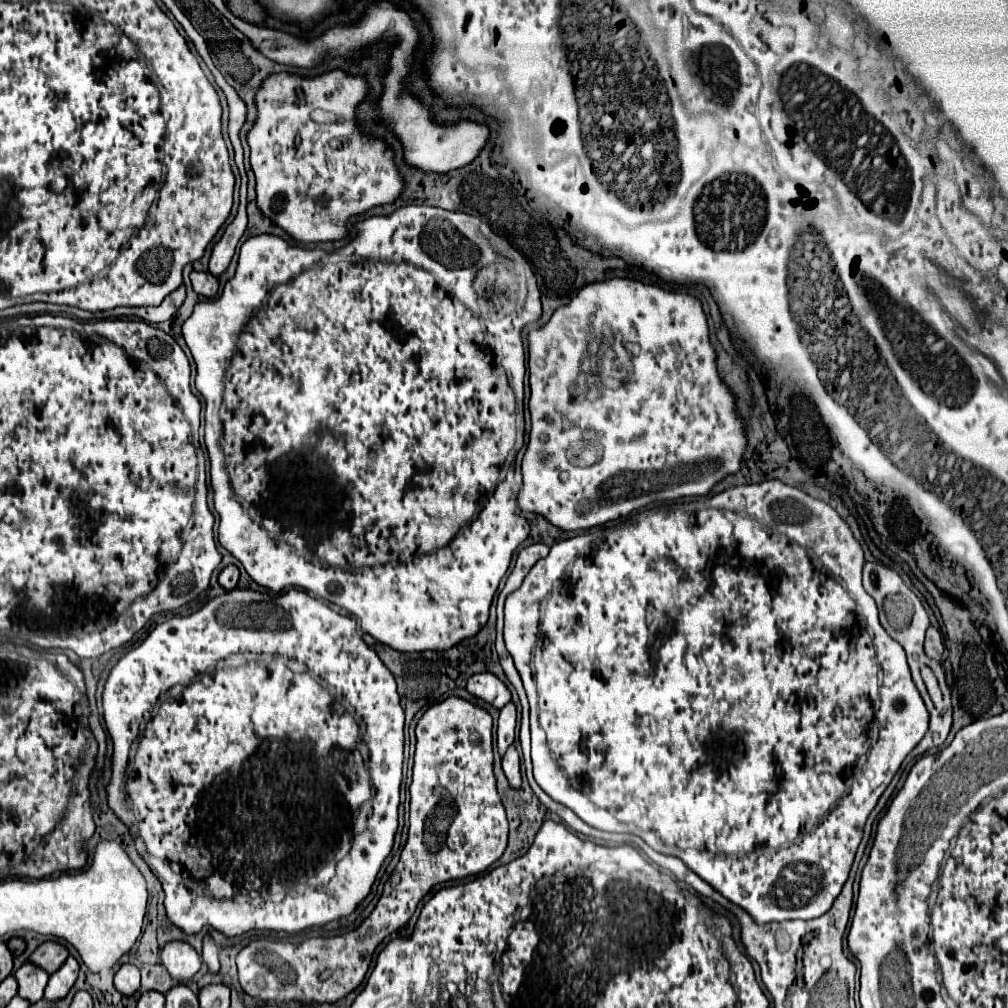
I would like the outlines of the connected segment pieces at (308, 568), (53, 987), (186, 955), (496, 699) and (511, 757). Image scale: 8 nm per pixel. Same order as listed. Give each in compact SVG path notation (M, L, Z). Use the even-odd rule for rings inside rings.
M406 205L396 209L390 217L370 217L358 223L358 237L352 239L346 247L338 249L338 255L348 259L340 259L338 263L318 263L322 261L322 257L328 257L328 253L318 249L292 247L284 239L272 235L250 237L240 249L236 275L226 283L222 297L212 301L200 301L194 307L194 313L182 325L184 341L196 361L198 375L194 383L206 399L204 439L212 463L210 481L216 499L214 509L220 515L218 541L242 563L246 573L258 585L274 593L280 593L286 587L312 591L316 597L346 609L360 621L364 633L372 635L376 641L396 651L444 651L466 637L474 637L486 625L488 609L492 605L492 597L500 585L500 579L506 575L514 551L530 533L528 521L518 513L516 501L512 501L516 497L514 465L510 462L515 461L517 452L524 445L526 361L520 333L524 325L538 321L542 315L536 277L530 265L522 261L518 251L508 244L506 239L500 239L478 217L444 211L438 207ZM498 259L510 259L510 267L518 277L522 297L518 307L510 315L500 321L490 321L482 315L472 281L484 265L490 265ZM250 507L260 515L260 523L252 521L252 517L248 515Z
M70 955L70 957L64 961L64 965L62 965L56 973L50 975L50 981L48 981L46 991L44 991L44 999L48 999L48 1001L58 1001L58 999L66 997L66 993L72 989L74 981L76 981L76 977L78 977L78 969L80 969L78 961Z
M168 941L160 951L160 959L162 965L168 969L168 973L174 979L182 979L182 981L192 979L202 965L200 955L186 941Z
M476 673L476 675L472 675L468 679L466 689L472 695L492 703L496 709L502 709L510 701L508 687L494 673Z
M510 745L510 749L504 753L504 757L502 757L502 769L504 769L510 785L514 789L518 789L520 787L520 755L518 755L518 751L516 751L514 745Z

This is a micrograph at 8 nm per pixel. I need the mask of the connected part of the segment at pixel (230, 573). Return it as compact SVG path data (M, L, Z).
M228 565L226 569L222 569L218 581L220 581L220 585L222 585L226 591L232 591L232 589L236 587L236 583L238 583L238 567Z

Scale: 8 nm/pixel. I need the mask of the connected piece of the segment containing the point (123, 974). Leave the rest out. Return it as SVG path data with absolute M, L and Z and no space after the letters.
M130 963L122 965L122 967L116 971L116 975L114 975L114 987L116 987L122 995L132 995L132 993L136 993L138 987L140 987L140 971L138 971L134 965L130 965Z

